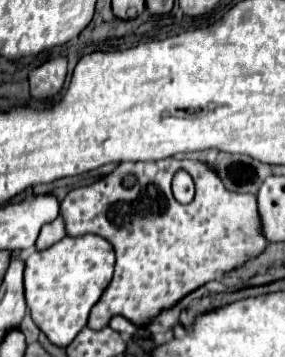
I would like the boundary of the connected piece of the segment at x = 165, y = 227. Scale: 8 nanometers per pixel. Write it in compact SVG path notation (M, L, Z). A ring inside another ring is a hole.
M162 159L152 163L120 163L112 173L94 181L92 185L72 189L62 205L62 217L66 219L68 235L96 233L112 243L116 251L116 271L108 287L108 297L114 297L114 315L130 319L136 327L152 323L162 311L174 307L188 293L196 291L208 281L216 281L220 273L234 269L234 263L246 263L258 257L266 249L266 239L258 231L258 211L256 197L228 191L218 177L218 171L204 161L196 159ZM184 169L192 175L196 183L196 197L190 205L182 205L172 195L171 183L174 173ZM124 175L136 175L138 183L132 189L122 187Z

